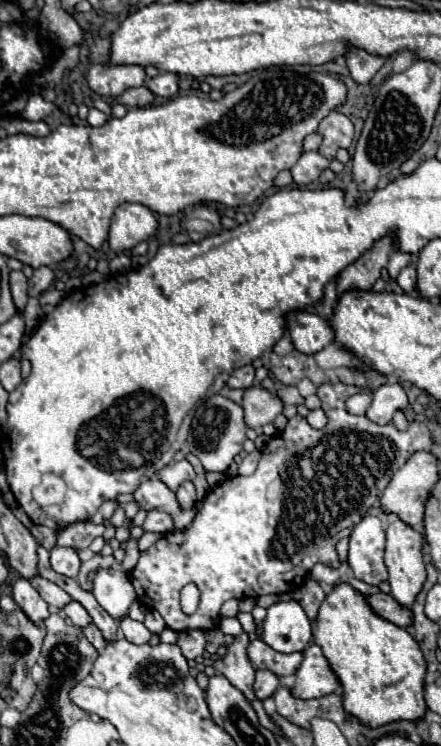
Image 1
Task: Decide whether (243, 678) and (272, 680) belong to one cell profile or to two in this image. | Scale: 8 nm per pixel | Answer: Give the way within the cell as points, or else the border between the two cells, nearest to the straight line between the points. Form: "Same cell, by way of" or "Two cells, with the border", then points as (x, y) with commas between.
Two cells, with the border (256, 670), (256, 676), (252, 691), (254, 692), (255, 698), (257, 700), (262, 701)

